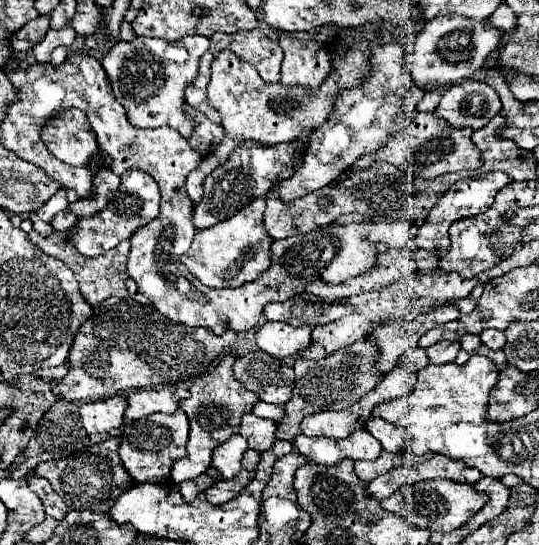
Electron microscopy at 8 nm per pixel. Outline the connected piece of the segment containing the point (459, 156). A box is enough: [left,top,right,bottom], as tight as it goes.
[349,112,483,180]

